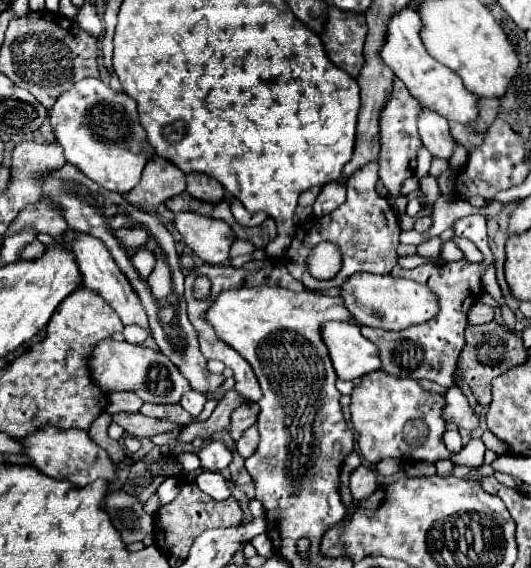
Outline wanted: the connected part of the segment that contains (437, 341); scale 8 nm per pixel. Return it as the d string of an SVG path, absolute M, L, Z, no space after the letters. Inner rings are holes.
M468 215L455 221L453 225L455 234L458 237L470 239L484 259L480 263L470 263L466 259L452 261L452 263L424 263L416 269L402 269L394 267L390 275L394 277L406 277L418 283L428 285L440 305L440 313L432 317L432 321L426 321L424 325L412 325L402 331L384 331L384 329L372 329L372 327L362 327L362 335L376 343L380 349L380 361L382 361L382 371L394 377L412 377L412 379L430 379L436 381L438 385L452 387L454 379L452 373L456 369L456 359L460 349L464 347L464 329L468 325L466 321L466 311L476 303L478 295L482 293L482 275L484 271L494 263L494 255L488 247L486 239L486 219L482 215Z

